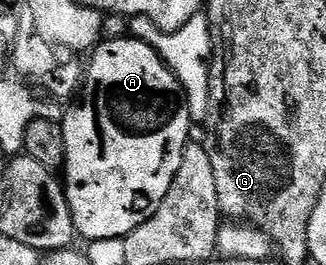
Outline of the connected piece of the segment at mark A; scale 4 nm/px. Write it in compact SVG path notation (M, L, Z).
M127 36L103 41L94 47L89 58L82 99L78 106L71 110L69 107L61 119L66 148L66 199L77 237L86 238L87 243L125 238L152 217L160 208L160 200L168 196L168 188L172 188L172 180L180 172L184 148L192 141L190 105L184 88L152 47Z

